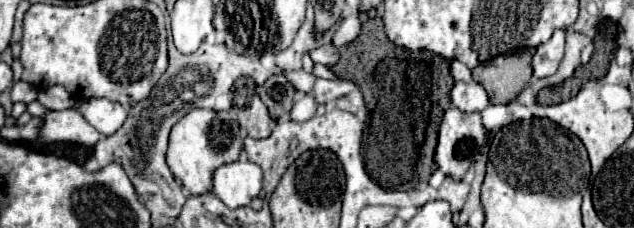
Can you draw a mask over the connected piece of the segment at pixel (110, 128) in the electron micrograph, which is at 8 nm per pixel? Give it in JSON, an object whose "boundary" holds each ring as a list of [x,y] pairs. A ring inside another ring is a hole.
{"boundary":[[[89,98],[89,100],[83,100],[83,102],[79,102],[77,110],[103,136],[115,134],[123,126],[127,116],[129,116],[129,110],[125,106],[121,106],[119,102],[107,100],[107,98]]]}

